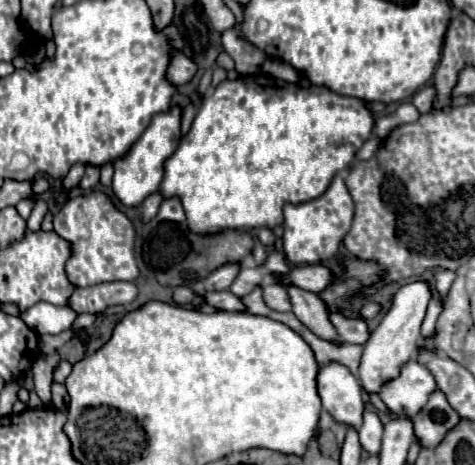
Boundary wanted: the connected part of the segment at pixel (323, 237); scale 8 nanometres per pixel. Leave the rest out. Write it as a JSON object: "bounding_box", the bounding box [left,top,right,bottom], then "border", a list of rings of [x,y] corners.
{"bounding_box":[283,173,353,265],"border":[[[337,173],[329,189],[307,203],[287,203],[283,207],[285,223],[283,223],[283,251],[291,265],[311,265],[311,263],[325,263],[337,257],[343,237],[351,229],[353,221],[353,199],[345,187],[343,173]]]}

